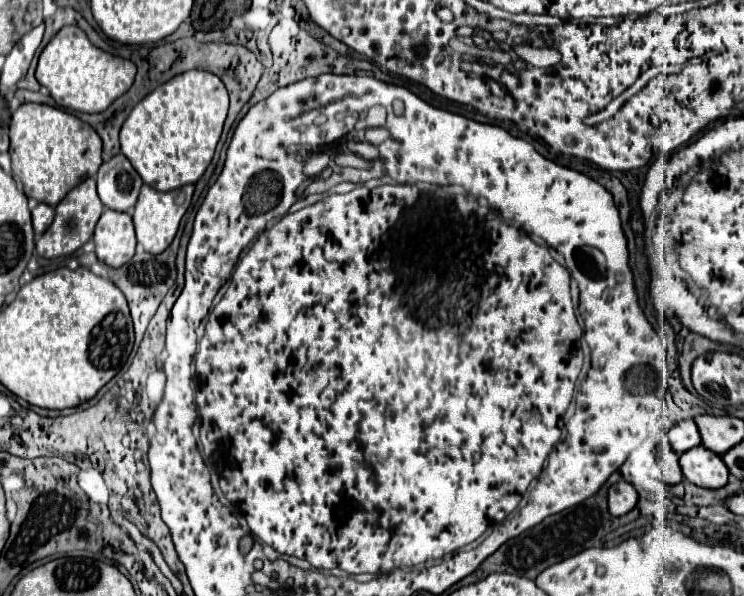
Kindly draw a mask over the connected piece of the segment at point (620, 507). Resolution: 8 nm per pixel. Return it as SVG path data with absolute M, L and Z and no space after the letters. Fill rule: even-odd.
M618 482L614 486L610 486L608 490L608 506L612 516L624 516L626 512L630 512L638 502L638 492L632 484L628 482Z

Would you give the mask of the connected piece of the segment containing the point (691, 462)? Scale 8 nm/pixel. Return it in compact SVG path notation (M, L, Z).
M698 446L680 456L682 474L688 482L700 488L722 488L728 484L728 468L720 456L708 452L708 448Z

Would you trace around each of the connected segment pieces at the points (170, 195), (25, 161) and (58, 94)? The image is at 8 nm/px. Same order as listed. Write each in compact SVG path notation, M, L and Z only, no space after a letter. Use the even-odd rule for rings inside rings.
M148 184L142 186L142 192L140 192L138 202L134 206L134 212L132 212L132 218L134 218L134 226L136 226L136 238L144 246L146 252L160 254L172 244L172 240L178 232L180 220L182 220L182 216L186 214L186 210L190 206L192 194L194 194L192 184L182 186L178 190L170 190L170 192L158 192Z
M22 104L10 120L12 174L24 184L24 194L56 206L82 180L96 176L102 164L100 136L76 116L46 104Z
M64 26L42 50L36 80L50 90L58 106L92 114L106 110L122 96L132 86L136 72L137 67L130 60L96 48L78 26Z

